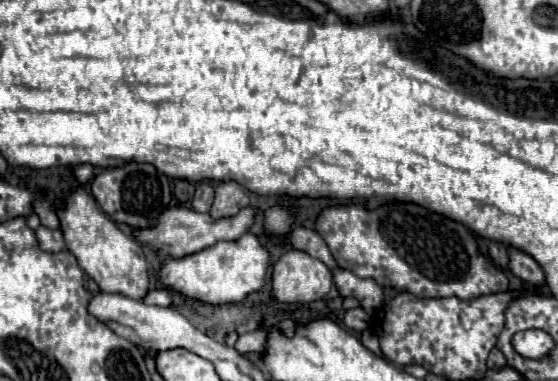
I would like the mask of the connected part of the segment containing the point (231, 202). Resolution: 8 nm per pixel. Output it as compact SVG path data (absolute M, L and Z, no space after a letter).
M222 182L216 188L216 198L210 214L214 218L228 218L248 206L248 194L238 182Z

